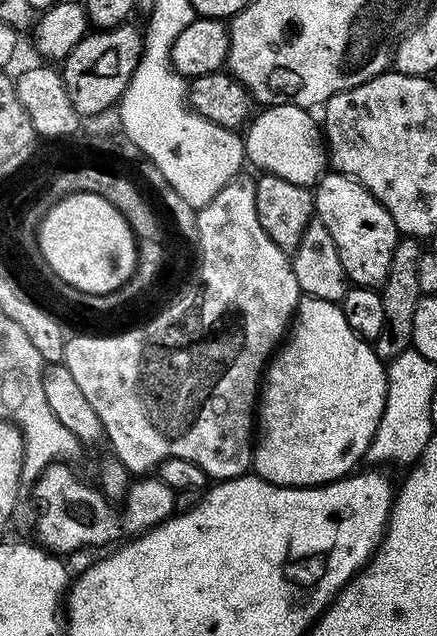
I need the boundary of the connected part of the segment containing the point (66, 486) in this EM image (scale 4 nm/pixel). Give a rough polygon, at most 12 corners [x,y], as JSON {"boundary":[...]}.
{"boundary":[[65,462],[32,485],[36,543],[66,554],[120,541],[121,520]]}

